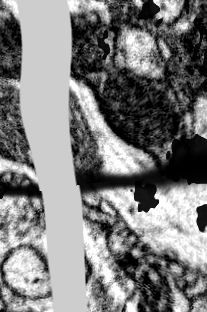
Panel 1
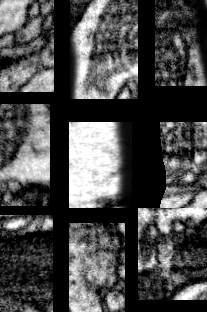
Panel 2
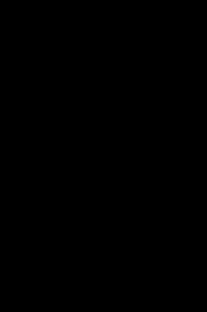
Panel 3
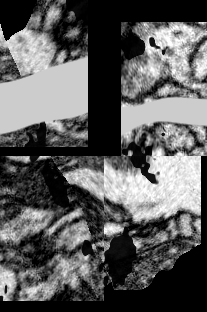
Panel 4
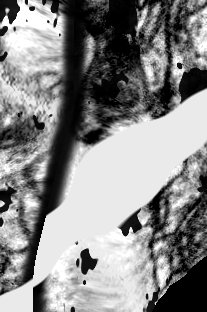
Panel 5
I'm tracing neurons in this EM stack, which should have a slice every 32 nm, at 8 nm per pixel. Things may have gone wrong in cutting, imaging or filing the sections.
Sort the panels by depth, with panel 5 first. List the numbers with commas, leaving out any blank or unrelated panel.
5, 4, 2, 1

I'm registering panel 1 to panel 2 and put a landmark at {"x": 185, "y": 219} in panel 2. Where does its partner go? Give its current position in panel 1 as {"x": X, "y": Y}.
{"x": 79, "y": 8}

